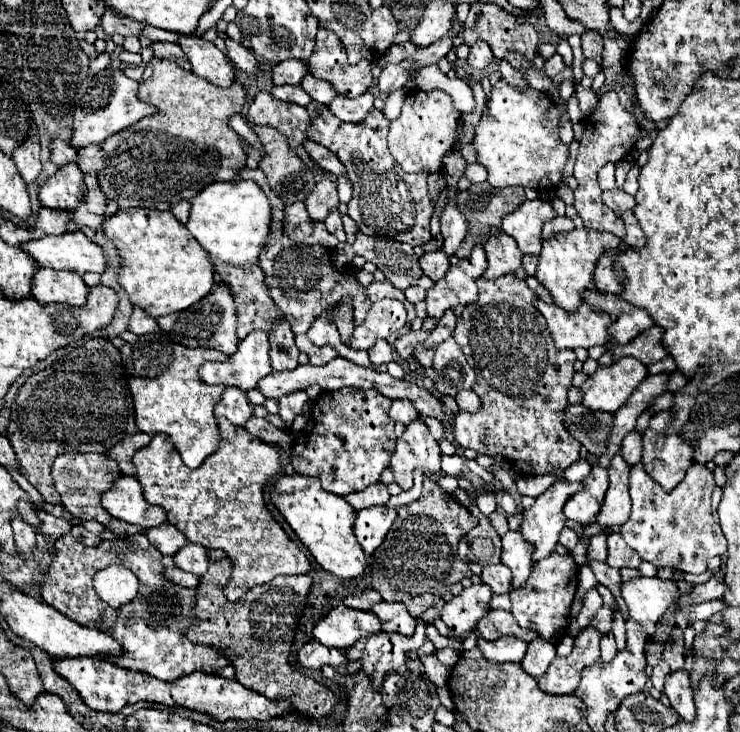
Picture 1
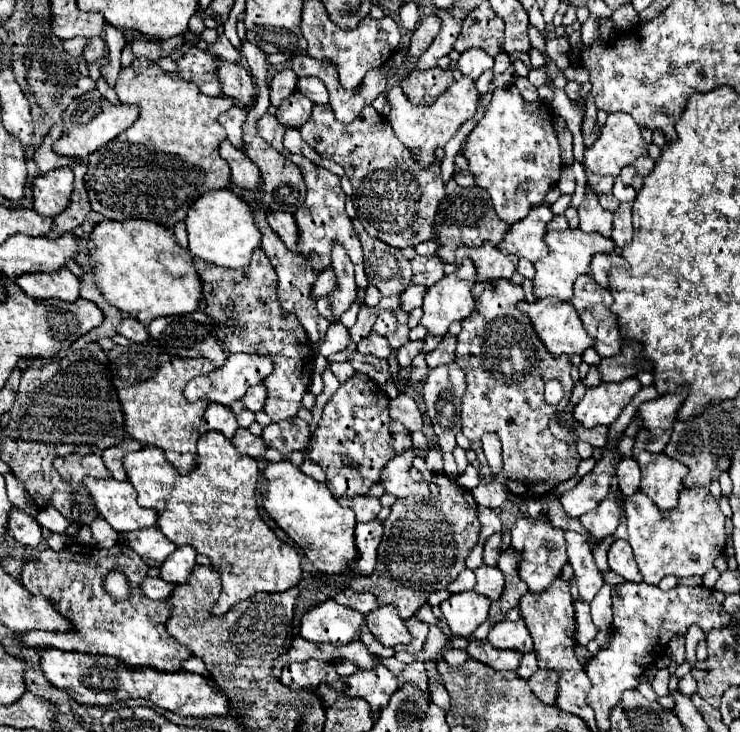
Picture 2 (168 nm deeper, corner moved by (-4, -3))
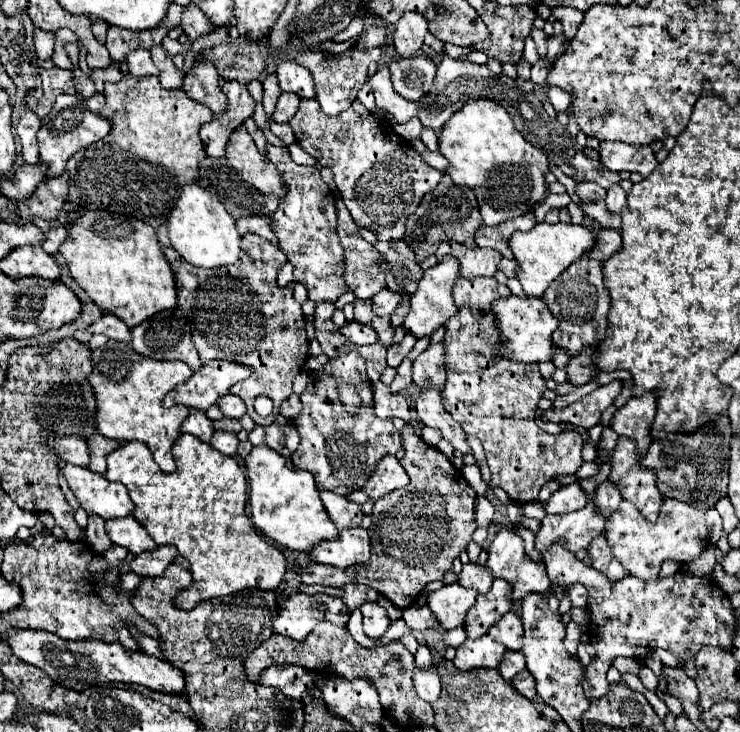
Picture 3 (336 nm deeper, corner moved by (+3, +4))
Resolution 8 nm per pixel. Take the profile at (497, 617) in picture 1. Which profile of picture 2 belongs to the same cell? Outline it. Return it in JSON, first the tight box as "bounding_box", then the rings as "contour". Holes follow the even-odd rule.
{"bounding_box":[489,619,533,653],"contour":[[[523,619],[495,623],[489,637],[495,649],[515,649],[521,653],[527,653],[533,649],[533,641]]]}

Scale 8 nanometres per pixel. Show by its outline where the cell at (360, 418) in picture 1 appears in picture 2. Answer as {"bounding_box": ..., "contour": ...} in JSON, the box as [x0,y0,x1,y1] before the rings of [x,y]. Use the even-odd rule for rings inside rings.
{"bounding_box":[309,373,413,499],"contour":[[[355,373],[325,405],[311,437],[309,457],[327,473],[327,487],[339,499],[343,495],[365,495],[371,485],[379,483],[385,463],[409,447],[413,447],[411,433],[401,423],[391,421],[385,391],[367,375]]]}

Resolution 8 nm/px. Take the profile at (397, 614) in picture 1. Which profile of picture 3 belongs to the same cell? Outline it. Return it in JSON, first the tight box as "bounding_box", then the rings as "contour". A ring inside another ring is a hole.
{"bounding_box":[360,602,390,640],"contour":[[[366,602],[360,610],[364,614],[364,634],[372,640],[378,640],[390,626],[386,610],[376,602]]]}

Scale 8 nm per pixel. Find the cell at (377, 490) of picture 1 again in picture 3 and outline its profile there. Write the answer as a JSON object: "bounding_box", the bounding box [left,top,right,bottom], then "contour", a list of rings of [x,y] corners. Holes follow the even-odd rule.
{"bounding_box":[320,490,362,532],"contour":[[[324,490],[320,492],[320,498],[324,502],[324,508],[326,508],[330,520],[334,520],[334,526],[338,528],[338,532],[360,526],[360,522],[362,522],[360,504],[348,502],[346,496],[338,496],[334,492],[324,492]]]}

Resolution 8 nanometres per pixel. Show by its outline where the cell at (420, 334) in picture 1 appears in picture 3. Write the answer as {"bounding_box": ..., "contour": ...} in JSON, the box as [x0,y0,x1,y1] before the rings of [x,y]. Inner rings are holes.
{"bounding_box":[386,336,414,368],"contour":[[[408,336],[408,338],[404,338],[400,344],[392,344],[390,348],[388,348],[388,354],[386,354],[386,364],[388,366],[392,366],[392,368],[398,368],[400,366],[400,362],[408,356],[408,352],[412,350],[412,346],[414,346],[414,338],[412,336]]]}

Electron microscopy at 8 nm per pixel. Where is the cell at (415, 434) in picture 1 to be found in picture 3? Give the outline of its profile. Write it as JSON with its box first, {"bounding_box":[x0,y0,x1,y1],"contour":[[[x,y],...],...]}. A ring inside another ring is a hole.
{"bounding_box":[362,456,410,500],"contour":[[[384,456],[362,490],[370,500],[378,500],[388,492],[406,486],[408,482],[410,482],[410,478],[406,476],[406,470],[400,466],[398,458]]]}

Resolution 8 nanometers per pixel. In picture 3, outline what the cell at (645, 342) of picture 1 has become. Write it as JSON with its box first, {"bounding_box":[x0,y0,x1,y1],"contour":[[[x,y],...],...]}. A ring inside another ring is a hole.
{"bounding_box":[566,350,594,386],"contour":[[[586,350],[586,352],[570,358],[570,362],[566,366],[566,374],[568,374],[568,382],[572,386],[582,386],[592,380],[592,368],[594,368],[592,354],[594,354],[592,350]]]}

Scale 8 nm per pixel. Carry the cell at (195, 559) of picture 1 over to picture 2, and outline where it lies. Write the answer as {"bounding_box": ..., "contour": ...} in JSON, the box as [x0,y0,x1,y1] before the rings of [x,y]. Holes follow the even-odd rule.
{"bounding_box":[161,547,197,583],"contour":[[[177,547],[175,553],[171,553],[161,565],[161,579],[169,583],[185,583],[193,573],[193,567],[197,567],[195,557],[197,551],[193,547]]]}

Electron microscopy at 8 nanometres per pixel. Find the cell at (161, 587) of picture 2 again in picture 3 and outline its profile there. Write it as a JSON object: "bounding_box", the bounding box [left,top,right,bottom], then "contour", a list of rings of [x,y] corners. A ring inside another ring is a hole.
{"bounding_box":[118,572,140,592],"contour":[[[124,572],[124,574],[120,574],[120,578],[118,578],[118,588],[122,586],[126,592],[132,592],[138,584],[140,584],[140,576],[138,574],[134,574],[134,572]]]}

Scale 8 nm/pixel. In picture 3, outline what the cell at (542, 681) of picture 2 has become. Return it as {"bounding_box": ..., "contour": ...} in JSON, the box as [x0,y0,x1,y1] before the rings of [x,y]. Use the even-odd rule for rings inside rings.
{"bounding_box":[512,670,536,700],"contour":[[[528,670],[518,672],[518,674],[512,678],[512,686],[516,688],[516,692],[520,692],[522,696],[526,696],[528,700],[536,698],[536,692],[534,692],[534,678],[530,676]]]}

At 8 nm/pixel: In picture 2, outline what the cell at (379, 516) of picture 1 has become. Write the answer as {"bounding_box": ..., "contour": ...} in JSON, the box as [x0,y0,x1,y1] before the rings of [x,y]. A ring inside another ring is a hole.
{"bounding_box":[353,519,383,575],"contour":[[[373,519],[373,523],[357,523],[355,543],[361,553],[361,559],[353,565],[353,573],[371,575],[377,563],[377,547],[383,535],[383,521]]]}

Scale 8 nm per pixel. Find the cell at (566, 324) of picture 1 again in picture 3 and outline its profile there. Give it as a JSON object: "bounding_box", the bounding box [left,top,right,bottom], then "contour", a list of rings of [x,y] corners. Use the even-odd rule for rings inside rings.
{"bounding_box":[494,298,558,362],"contour":[[[500,298],[494,302],[494,318],[500,332],[498,356],[518,362],[546,362],[556,352],[552,332],[558,328],[558,318],[550,314],[542,298]]]}

